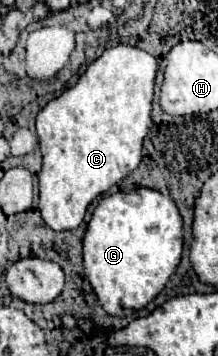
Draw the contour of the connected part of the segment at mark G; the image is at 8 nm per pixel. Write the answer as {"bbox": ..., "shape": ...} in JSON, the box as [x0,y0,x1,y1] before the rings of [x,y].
{"bbox":[84,189,184,317],"shape":[[[154,189],[104,197],[84,235],[84,273],[108,315],[128,317],[152,303],[180,265],[184,249],[182,215],[176,203]]]}

